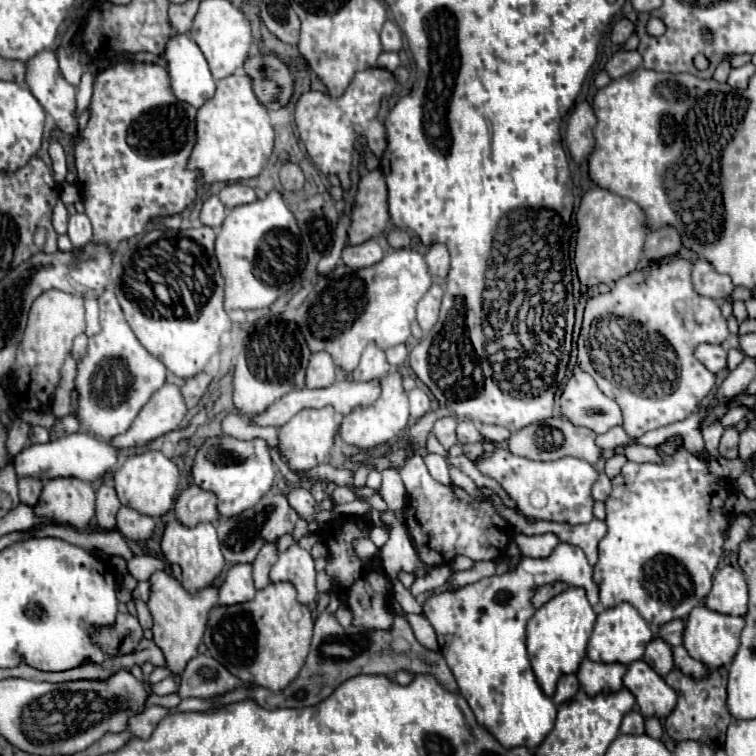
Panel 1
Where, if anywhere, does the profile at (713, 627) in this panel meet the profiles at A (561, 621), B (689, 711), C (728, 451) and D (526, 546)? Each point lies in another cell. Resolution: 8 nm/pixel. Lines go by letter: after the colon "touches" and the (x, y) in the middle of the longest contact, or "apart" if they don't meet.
A: apart
B: touches (717, 667)
C: apart
D: apart

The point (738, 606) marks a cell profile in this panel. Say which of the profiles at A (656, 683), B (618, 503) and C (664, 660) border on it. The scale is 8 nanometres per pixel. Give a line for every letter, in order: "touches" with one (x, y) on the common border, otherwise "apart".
A: apart
B: touches (711, 584)
C: apart

